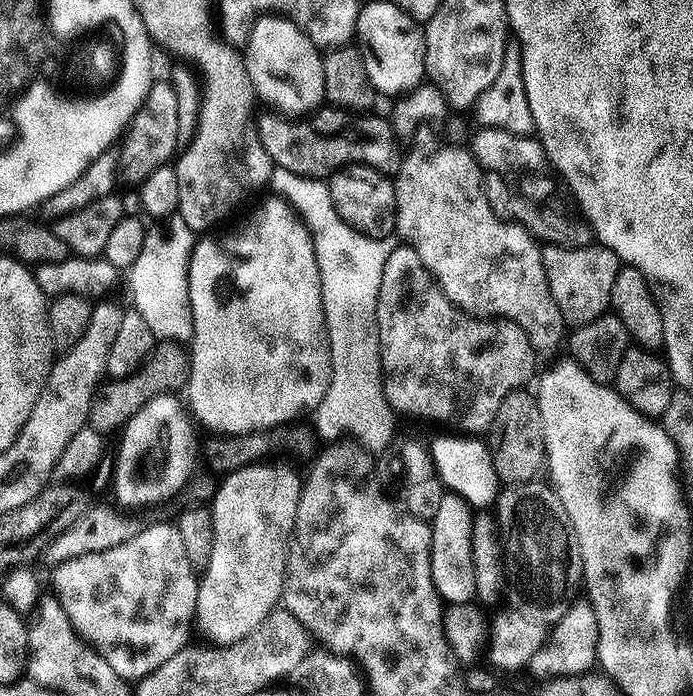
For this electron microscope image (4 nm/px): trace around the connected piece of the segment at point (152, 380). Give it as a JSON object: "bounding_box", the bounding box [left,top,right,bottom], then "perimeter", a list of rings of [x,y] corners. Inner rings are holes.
{"bounding_box":[87,340,190,434],"perimeter":[[[162,340],[153,348],[152,353],[144,359],[140,368],[128,376],[108,378],[99,385],[98,391],[90,406],[87,423],[105,434],[119,433],[150,398],[158,398],[167,392],[175,393],[188,383],[188,361],[190,352],[183,343],[174,340]],[[180,388],[180,389],[176,389]]]}

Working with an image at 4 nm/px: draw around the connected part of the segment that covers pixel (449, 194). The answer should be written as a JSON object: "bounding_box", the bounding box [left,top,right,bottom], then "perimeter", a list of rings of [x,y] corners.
{"bounding_box":[394,126,566,353],"perimeter":[[[421,126],[416,132],[410,147],[404,152],[404,161],[399,172],[394,177],[396,185],[396,232],[399,239],[411,246],[422,258],[422,266],[430,270],[430,274],[436,279],[436,284],[454,302],[463,312],[468,312],[471,316],[486,316],[489,318],[499,318],[509,320],[518,326],[522,326],[522,334],[530,338],[530,346],[538,353],[552,352],[556,347],[563,345],[566,340],[566,325],[562,318],[562,310],[558,310],[558,302],[554,302],[554,294],[550,294],[550,286],[546,282],[546,270],[542,266],[542,254],[540,253],[541,245],[537,237],[523,223],[515,224],[515,219],[505,218],[494,214],[490,202],[486,202],[486,190],[484,189],[484,172],[481,169],[476,157],[472,155],[467,147],[459,144],[450,144],[443,139],[436,140],[437,133],[431,127]]]}

